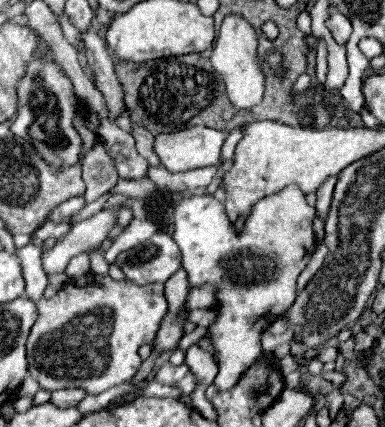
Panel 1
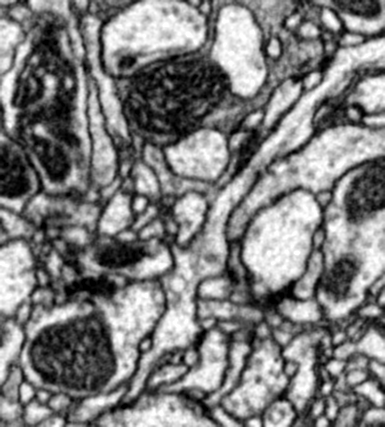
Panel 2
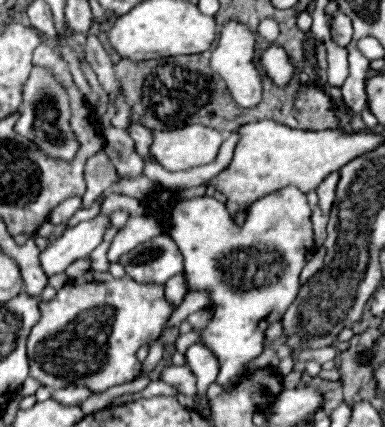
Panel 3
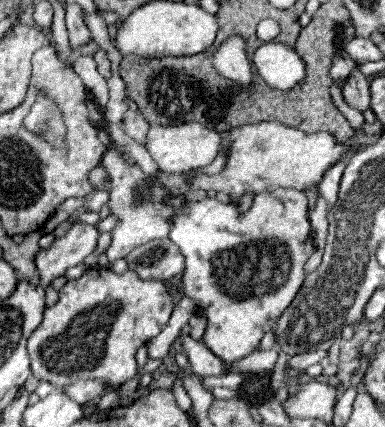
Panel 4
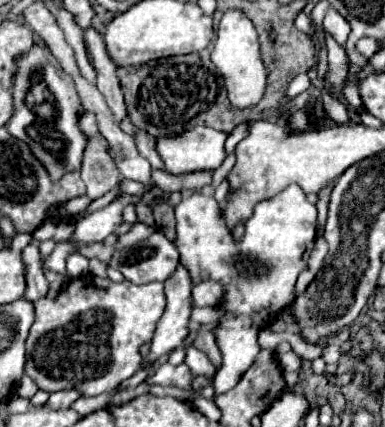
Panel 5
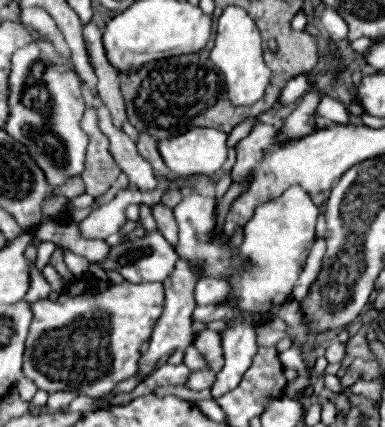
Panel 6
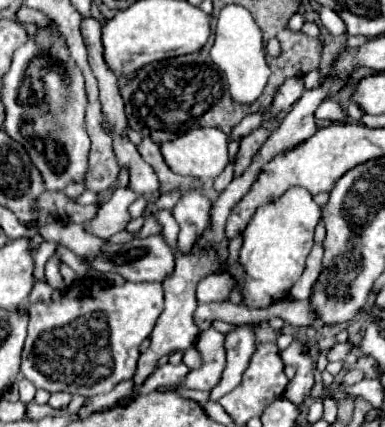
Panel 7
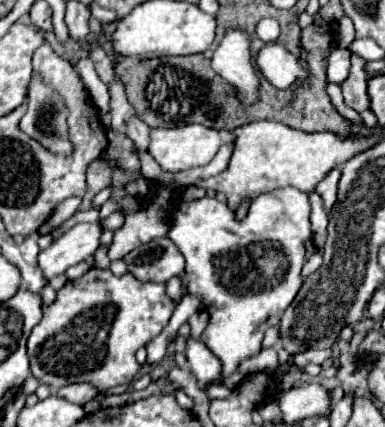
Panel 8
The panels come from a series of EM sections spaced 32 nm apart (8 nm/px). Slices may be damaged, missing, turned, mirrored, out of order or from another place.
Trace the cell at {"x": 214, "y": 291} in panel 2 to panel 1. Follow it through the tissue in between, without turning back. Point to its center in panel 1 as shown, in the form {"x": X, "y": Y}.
{"x": 201, "y": 298}

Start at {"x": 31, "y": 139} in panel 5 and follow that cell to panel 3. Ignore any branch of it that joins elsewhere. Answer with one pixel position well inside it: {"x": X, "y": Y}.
{"x": 46, "y": 108}

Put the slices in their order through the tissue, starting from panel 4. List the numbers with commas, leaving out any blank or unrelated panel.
4, 8, 3, 1, 5, 6, 7, 2

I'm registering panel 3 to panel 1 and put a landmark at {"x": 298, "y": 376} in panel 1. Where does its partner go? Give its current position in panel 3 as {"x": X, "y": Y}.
{"x": 298, "y": 376}

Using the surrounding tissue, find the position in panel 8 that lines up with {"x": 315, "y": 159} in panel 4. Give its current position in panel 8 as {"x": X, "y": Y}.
{"x": 315, "y": 159}

